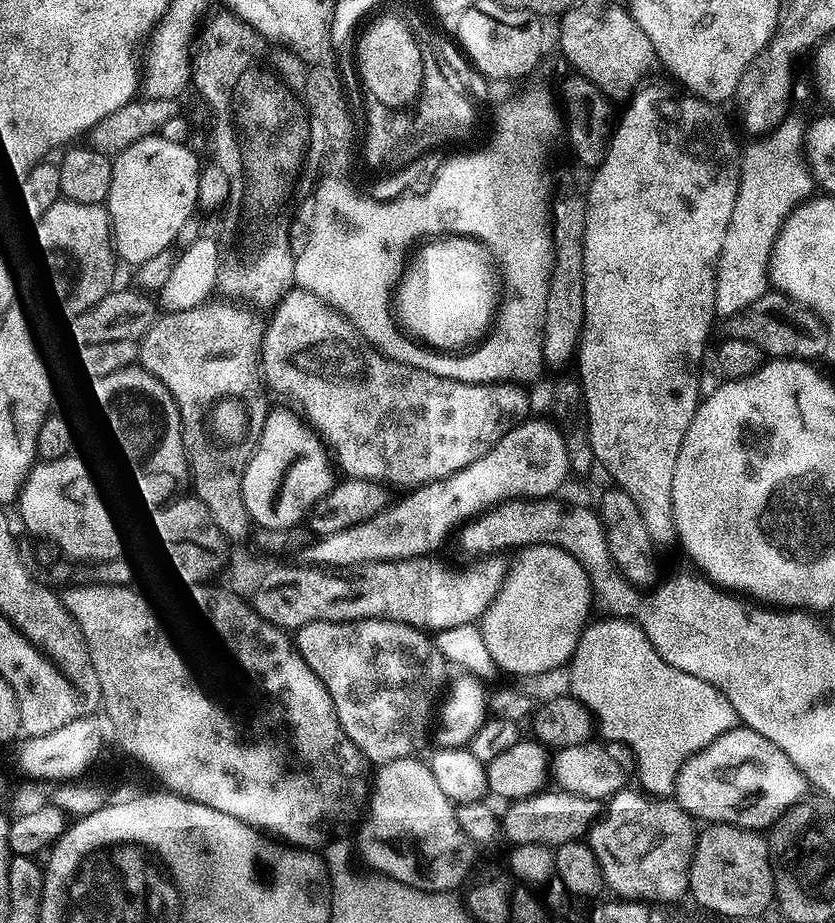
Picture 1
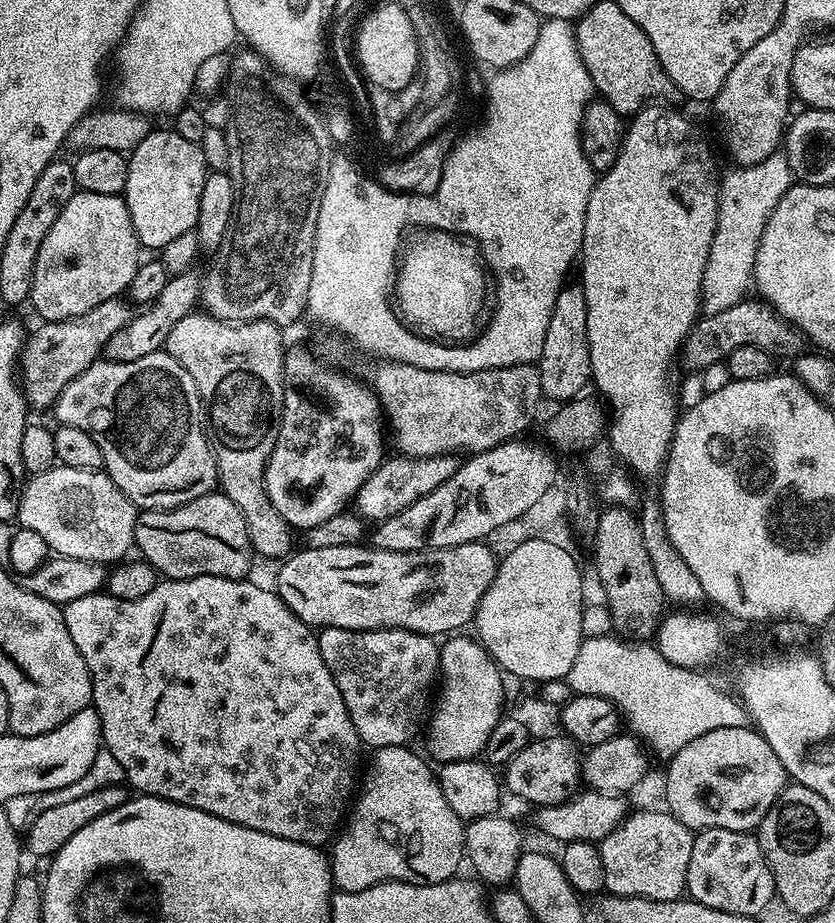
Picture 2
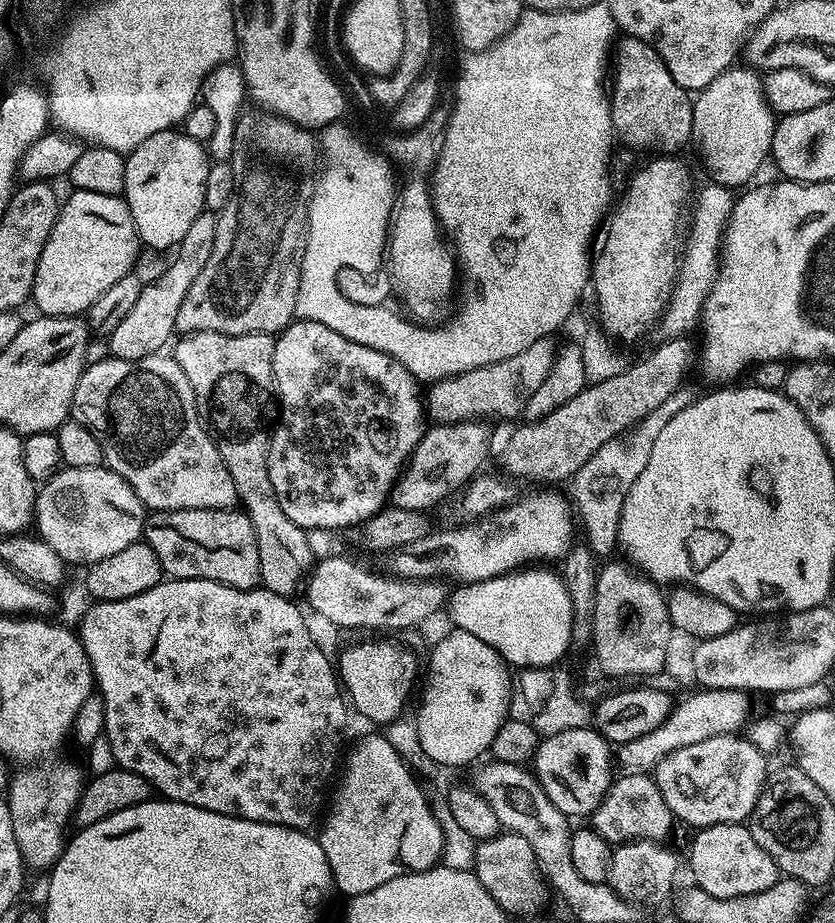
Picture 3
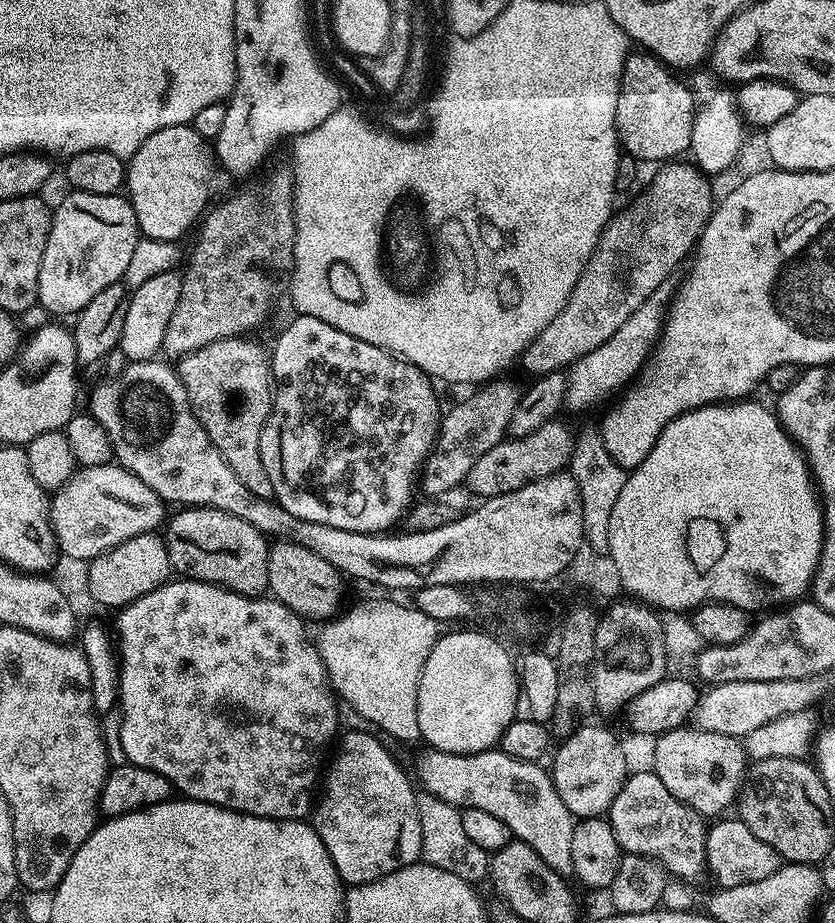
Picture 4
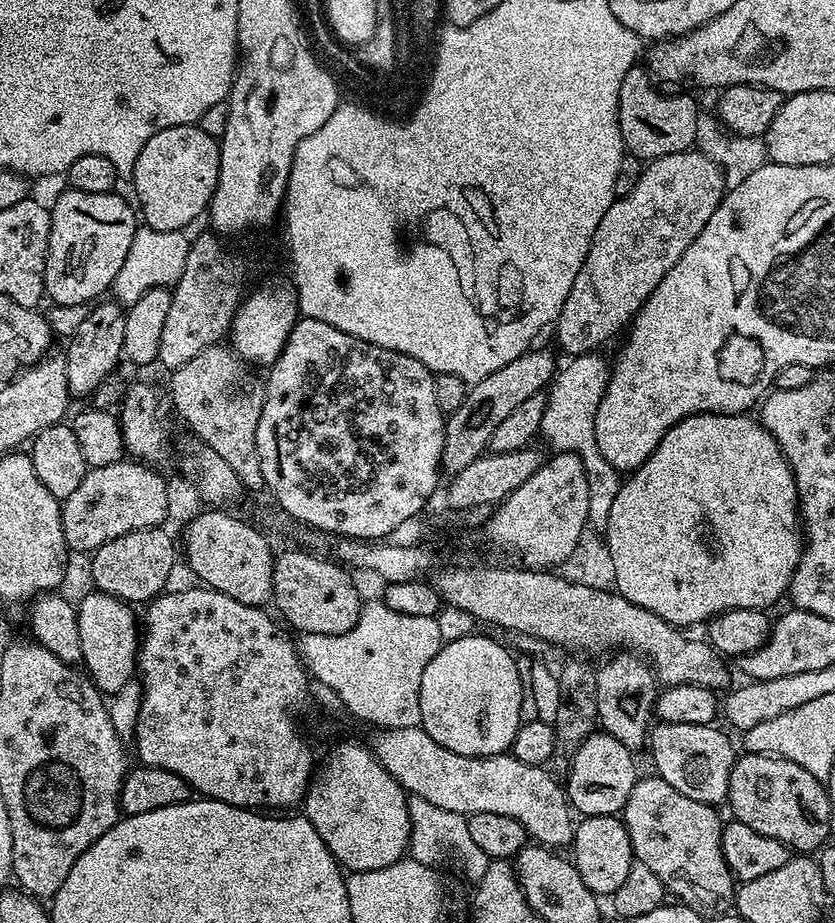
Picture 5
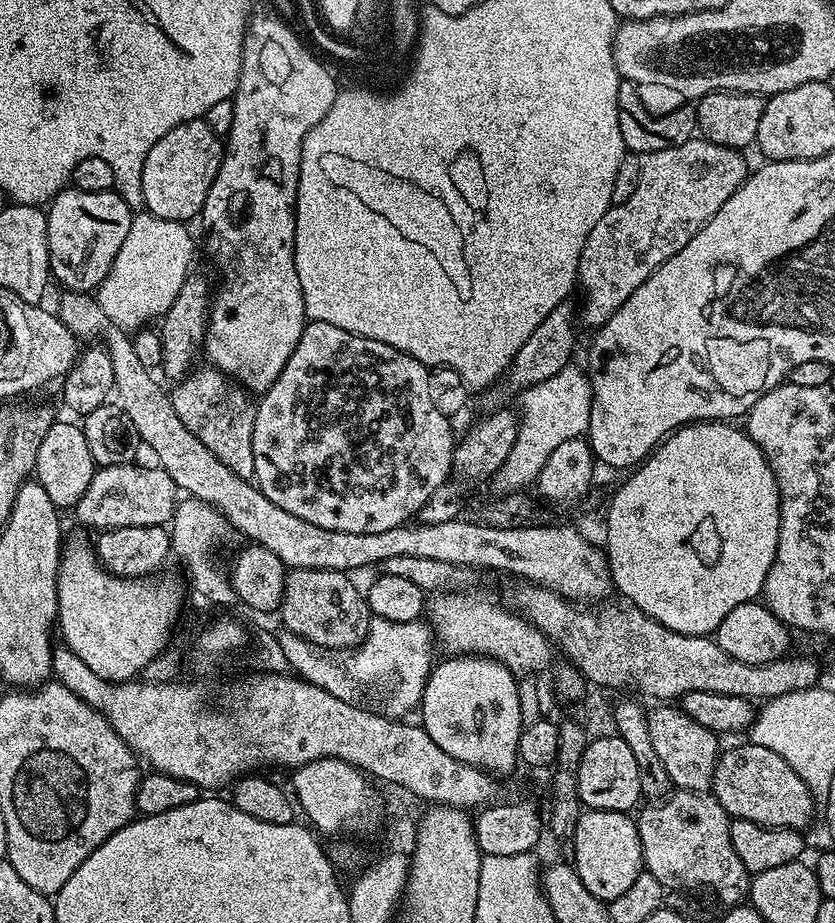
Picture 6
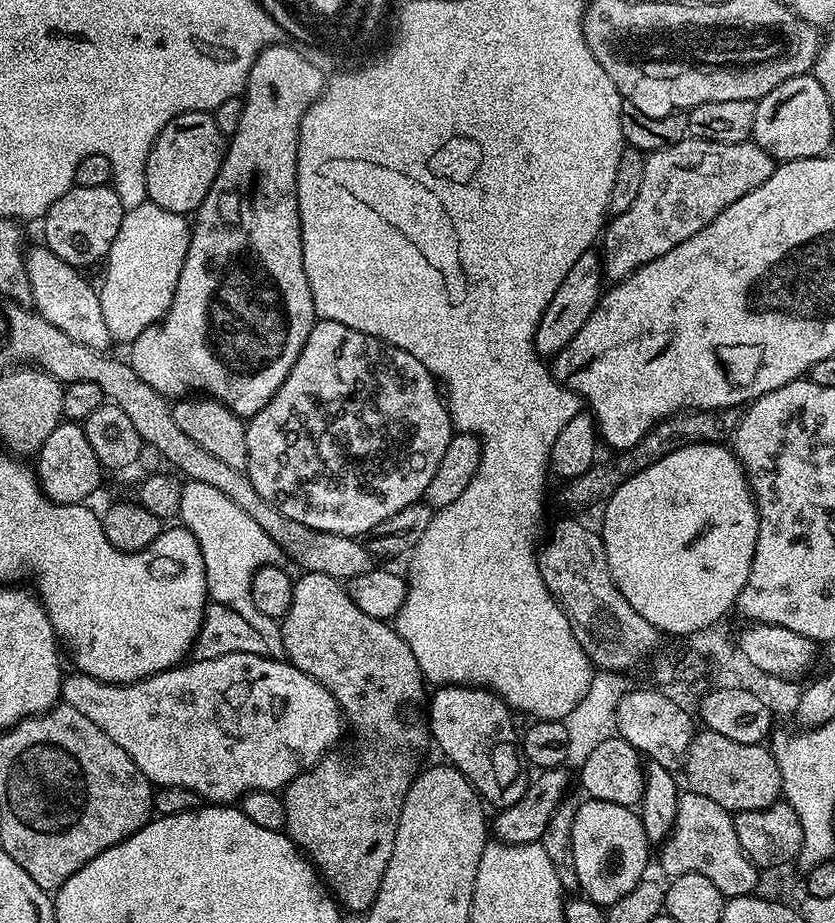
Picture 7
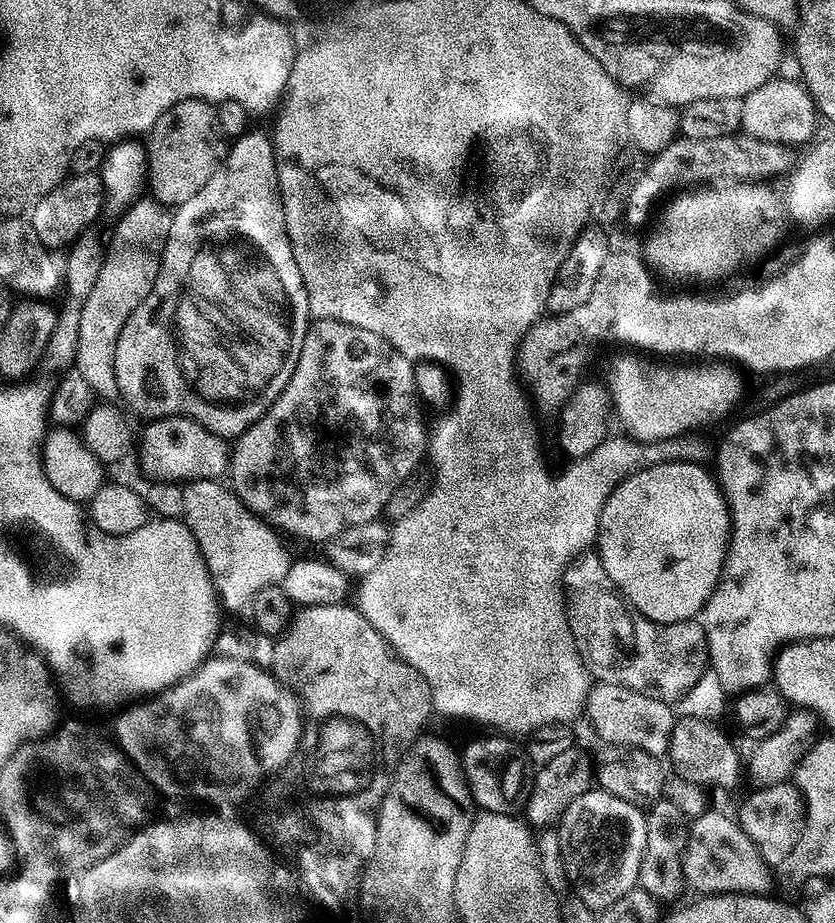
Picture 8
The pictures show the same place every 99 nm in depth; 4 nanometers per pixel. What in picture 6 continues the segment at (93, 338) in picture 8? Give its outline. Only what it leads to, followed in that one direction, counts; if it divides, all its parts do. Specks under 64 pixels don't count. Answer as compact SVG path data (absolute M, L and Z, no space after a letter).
M147 210L133 215L130 234L126 234L126 242L122 242L122 250L118 250L118 258L114 258L114 266L94 292L95 300L102 306L106 318L114 322L114 326L125 330L140 330L147 325L144 323L151 316L160 318L170 310L174 298L178 298L178 290L182 290L186 278L193 271L192 255L196 252L196 244L188 228L187 223L158 218Z

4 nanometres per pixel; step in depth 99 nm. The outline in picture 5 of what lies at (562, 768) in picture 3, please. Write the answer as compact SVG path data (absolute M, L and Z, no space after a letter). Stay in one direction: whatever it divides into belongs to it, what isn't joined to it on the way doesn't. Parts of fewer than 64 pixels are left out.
M603 730L593 732L581 742L568 765L566 795L569 805L577 813L580 811L581 817L615 816L623 813L626 798L630 798L630 790L634 790L638 779L632 756L633 749L622 746L618 738L608 735Z

